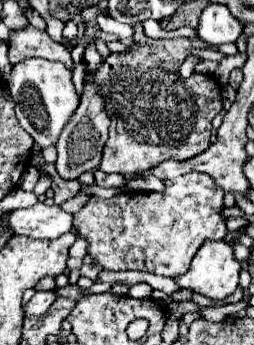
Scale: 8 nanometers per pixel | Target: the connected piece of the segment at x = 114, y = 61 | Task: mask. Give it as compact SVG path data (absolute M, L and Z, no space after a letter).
M133 24L137 42L133 46L133 54L111 54L103 60L101 68L95 72L93 80L101 86L101 94L107 104L107 114L111 116L109 140L103 150L103 160L99 170L115 172L115 174L133 174L147 172L161 164L163 160L189 160L195 154L201 154L209 146L211 138L211 120L223 108L221 104L221 86L211 74L191 74L187 80L179 76L179 66L187 56L189 38L175 40L149 40L143 36L141 24Z

